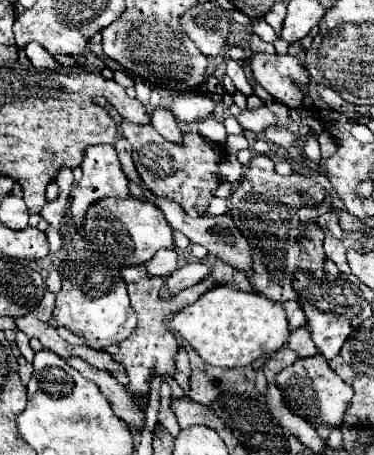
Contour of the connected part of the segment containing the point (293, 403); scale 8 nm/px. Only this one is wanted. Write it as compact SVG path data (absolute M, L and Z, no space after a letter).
M313 356L313 358L299 358L295 364L283 368L277 378L275 384L281 388L285 404L303 420L311 422L313 426L321 426L327 424L331 428L339 428L343 424L343 416L345 410L351 404L353 398L353 388L347 386L327 364L325 358L321 356Z

